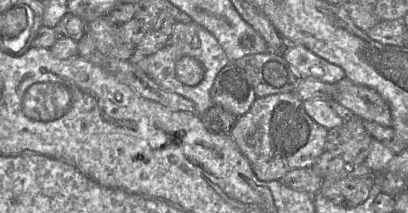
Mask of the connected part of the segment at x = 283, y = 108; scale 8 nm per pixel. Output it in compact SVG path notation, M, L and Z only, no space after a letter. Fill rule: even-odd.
M296 92L257 97L250 110L237 119L231 137L241 153L249 160L258 179L281 180L293 169L310 167L325 151L328 129L317 124L305 111L303 101Z

